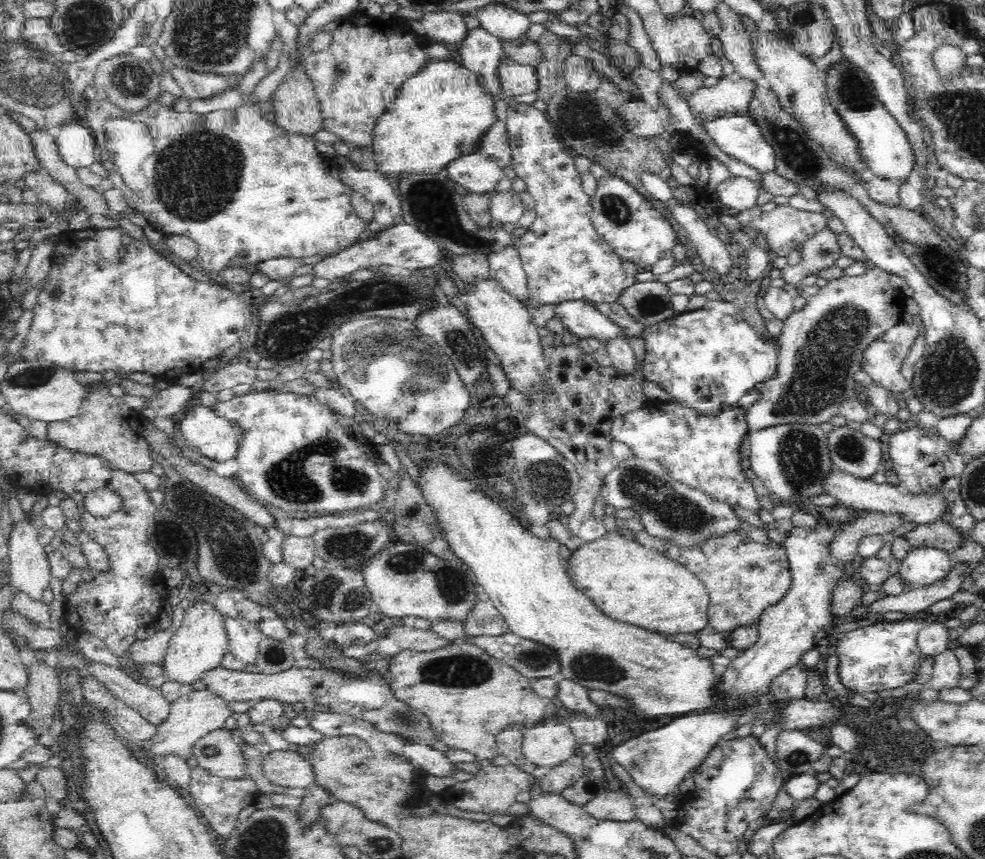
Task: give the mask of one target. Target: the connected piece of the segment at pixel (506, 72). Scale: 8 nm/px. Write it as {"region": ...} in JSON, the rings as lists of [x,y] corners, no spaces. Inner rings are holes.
{"region":[[[508,56],[501,58],[498,74],[502,90],[508,96],[539,91],[536,68],[519,64]]]}

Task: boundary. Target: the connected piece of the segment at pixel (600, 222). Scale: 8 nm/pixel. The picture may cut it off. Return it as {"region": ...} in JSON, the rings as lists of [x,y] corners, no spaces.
{"region":[[[604,173],[597,180],[596,192],[591,197],[593,205],[592,225],[608,246],[611,246],[623,261],[633,262],[637,272],[651,270],[652,266],[678,243],[676,224],[659,204],[649,200],[638,187],[626,182],[616,174]]]}

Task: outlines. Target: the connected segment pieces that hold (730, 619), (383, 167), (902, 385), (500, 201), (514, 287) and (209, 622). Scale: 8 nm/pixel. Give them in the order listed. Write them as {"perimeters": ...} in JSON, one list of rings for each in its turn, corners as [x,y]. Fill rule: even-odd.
{"perimeters":[[[[730,534],[724,538],[710,538],[704,545],[694,549],[680,549],[671,542],[667,542],[670,560],[684,567],[688,572],[694,574],[702,581],[709,594],[710,604],[708,608],[708,625],[712,629],[728,634],[742,625],[747,625],[759,616],[770,606],[778,604],[792,586],[791,570],[783,544],[770,542],[764,544],[752,541],[745,534]]],[[[451,57],[447,60],[430,60],[402,84],[396,98],[375,122],[370,146],[375,168],[393,184],[408,176],[442,172],[456,158],[476,152],[479,138],[498,119],[494,104],[494,98],[480,87],[478,75],[470,73],[461,63],[456,63]]],[[[898,321],[868,346],[862,358],[861,368],[876,384],[892,394],[900,394],[910,389],[911,382],[904,379],[902,366],[910,356],[910,348],[918,337],[918,332],[918,325]]],[[[511,189],[491,193],[489,199],[490,215],[494,224],[513,227],[525,212],[520,196]]],[[[510,245],[487,254],[490,274],[498,280],[498,283],[518,297],[522,303],[527,303],[527,278],[523,272],[523,266],[519,252]]],[[[210,600],[192,602],[185,611],[180,628],[172,635],[160,665],[170,682],[178,682],[182,686],[194,684],[198,680],[202,681],[202,676],[206,676],[210,670],[221,665],[221,660],[227,653],[227,646],[224,621],[213,609]]]]}

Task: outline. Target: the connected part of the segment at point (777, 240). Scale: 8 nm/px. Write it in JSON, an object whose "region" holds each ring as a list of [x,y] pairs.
{"region":[[[760,205],[754,206],[745,211],[736,214],[736,218],[743,226],[748,226],[752,230],[762,232],[765,236],[769,250],[778,254],[778,256],[788,256],[791,250],[800,250],[802,244],[810,238],[815,232],[827,227],[828,220],[820,212],[806,212],[806,210],[797,210],[792,206],[778,205],[771,212],[766,213]]]}

